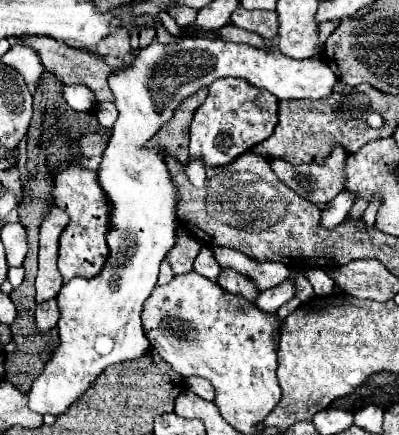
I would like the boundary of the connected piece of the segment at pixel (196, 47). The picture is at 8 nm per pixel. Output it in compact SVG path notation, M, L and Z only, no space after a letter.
M184 37L184 41L172 41L172 45L160 45L160 41L152 39L148 47L140 47L134 51L134 61L128 67L116 69L108 77L110 89L114 93L114 105L118 109L118 121L112 127L112 139L98 167L98 181L102 189L108 193L108 199L112 201L112 207L114 207L112 229L106 235L110 255L102 273L96 275L94 279L88 281L84 277L74 277L62 285L56 297L58 309L60 309L60 319L58 319L60 343L52 353L52 359L46 363L42 375L32 383L32 389L28 393L32 411L41 415L56 416L64 413L76 399L82 397L82 393L96 381L96 377L106 367L114 363L140 359L148 351L150 341L144 333L140 311L142 311L142 303L156 287L158 267L164 255L174 247L178 217L174 209L176 193L174 193L174 185L170 181L170 173L164 163L164 157L156 149L148 149L144 145L158 133L160 125L164 125L168 117L172 117L180 101L184 101L186 97L192 97L202 87L208 87L218 77L248 79L252 85L268 89L278 99L324 99L332 95L332 87L338 81L338 77L322 59L312 57L312 59L298 61L282 55L280 51L262 51L244 43L226 43L226 41L208 39L208 37Z

